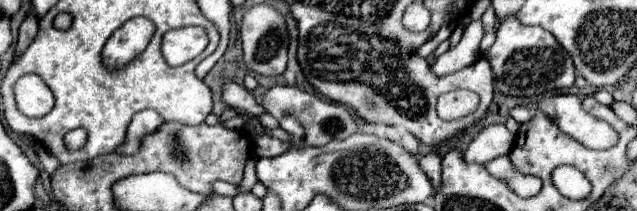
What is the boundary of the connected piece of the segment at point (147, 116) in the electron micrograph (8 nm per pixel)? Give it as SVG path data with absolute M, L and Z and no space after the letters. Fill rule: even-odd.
M146 110L146 112L140 112L140 114L134 114L130 126L128 126L128 132L126 132L126 140L122 146L118 146L118 154L126 154L126 156L132 156L134 152L140 150L140 142L146 134L150 132L156 132L156 128L162 124L162 116L154 110Z

